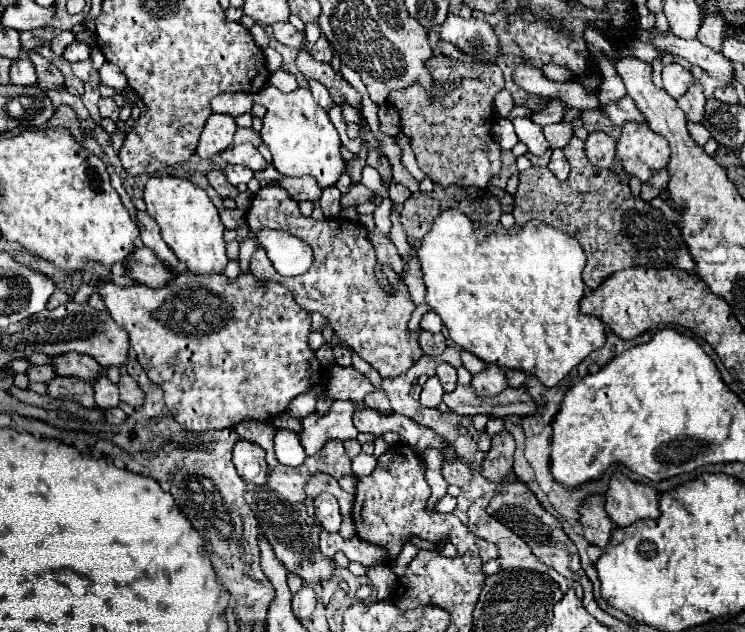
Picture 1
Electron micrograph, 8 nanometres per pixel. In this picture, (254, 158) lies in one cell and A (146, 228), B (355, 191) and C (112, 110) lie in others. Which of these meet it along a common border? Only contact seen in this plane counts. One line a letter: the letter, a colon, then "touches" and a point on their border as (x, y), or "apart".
A: apart
B: apart
C: apart

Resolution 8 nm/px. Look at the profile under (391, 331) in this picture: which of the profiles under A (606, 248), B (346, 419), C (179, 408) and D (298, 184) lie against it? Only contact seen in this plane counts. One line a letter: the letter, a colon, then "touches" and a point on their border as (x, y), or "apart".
A: apart
B: apart
C: touches (284, 287)
D: touches (287, 193)

